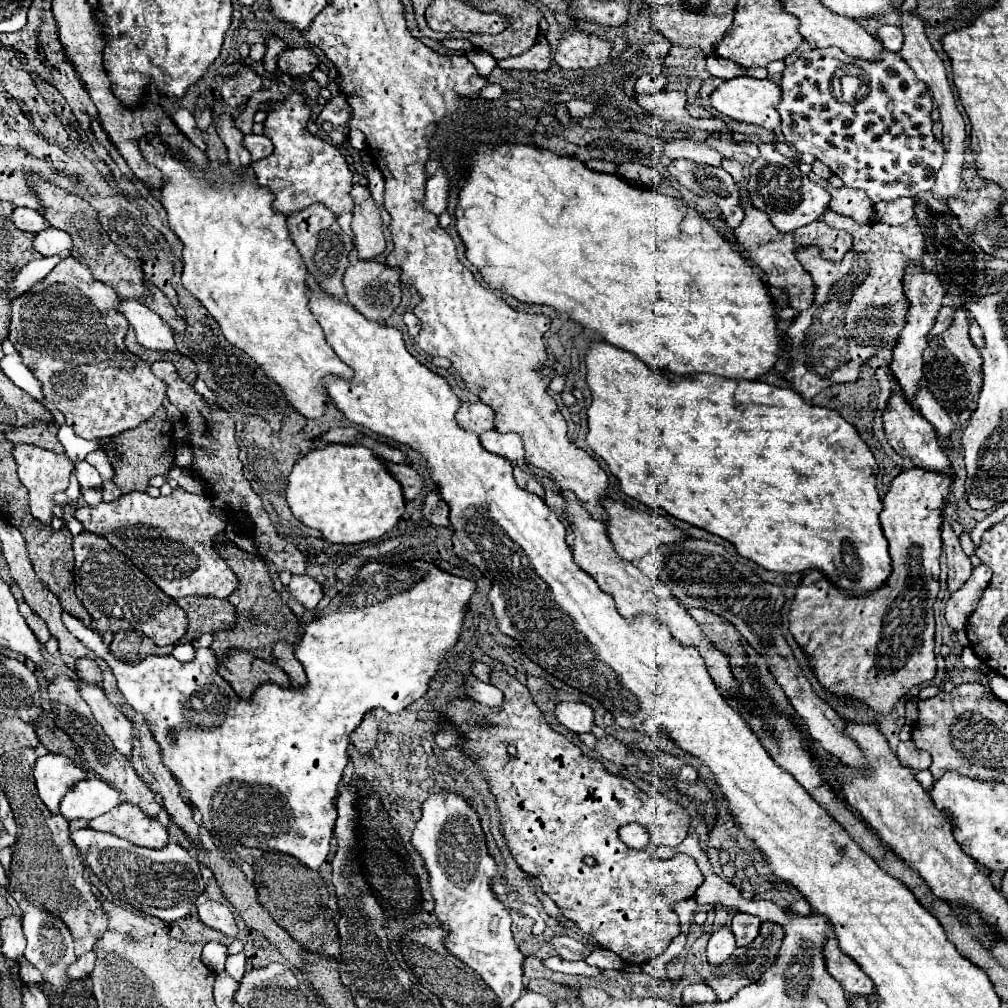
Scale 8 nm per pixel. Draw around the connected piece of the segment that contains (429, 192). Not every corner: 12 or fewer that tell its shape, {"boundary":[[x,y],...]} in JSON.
{"boundary":[[430,160],[424,206],[440,214],[448,206],[450,176]]}

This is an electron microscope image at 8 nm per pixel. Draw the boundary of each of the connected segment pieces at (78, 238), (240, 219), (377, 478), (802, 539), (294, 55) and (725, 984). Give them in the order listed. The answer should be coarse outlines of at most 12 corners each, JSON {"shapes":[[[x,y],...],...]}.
{"shapes":[[[32,178],[44,218],[74,240],[72,256],[120,298],[150,294],[80,196]],[[160,136],[182,286],[306,418],[352,378],[252,166],[198,176]],[[326,444],[286,500],[334,544],[394,528],[402,486],[370,448]],[[590,342],[624,494],[766,570],[884,584],[878,464],[794,390]],[[306,48],[284,50],[278,68],[284,74],[310,76],[320,64]],[[762,922],[758,938],[734,950],[720,974],[706,978],[730,1000],[776,960],[784,928]]]}

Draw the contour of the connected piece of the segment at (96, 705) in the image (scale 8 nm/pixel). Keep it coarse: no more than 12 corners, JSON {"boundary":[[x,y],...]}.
{"boundary":[[80,682],[96,722],[124,756],[132,756],[132,722],[100,686]]}

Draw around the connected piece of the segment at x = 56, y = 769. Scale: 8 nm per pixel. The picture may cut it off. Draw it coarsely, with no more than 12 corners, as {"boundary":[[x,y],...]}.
{"boundary":[[40,756],[34,780],[40,800],[58,814],[62,796],[84,778],[76,762]]}

